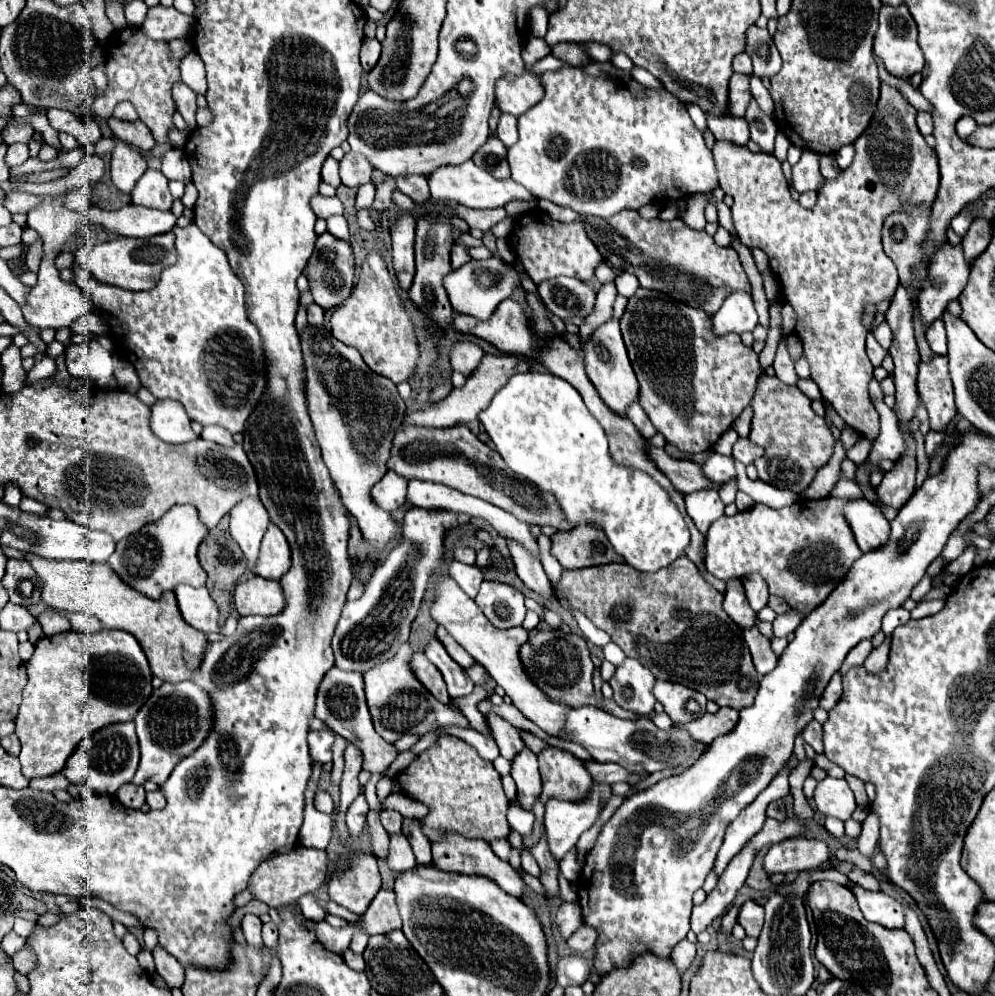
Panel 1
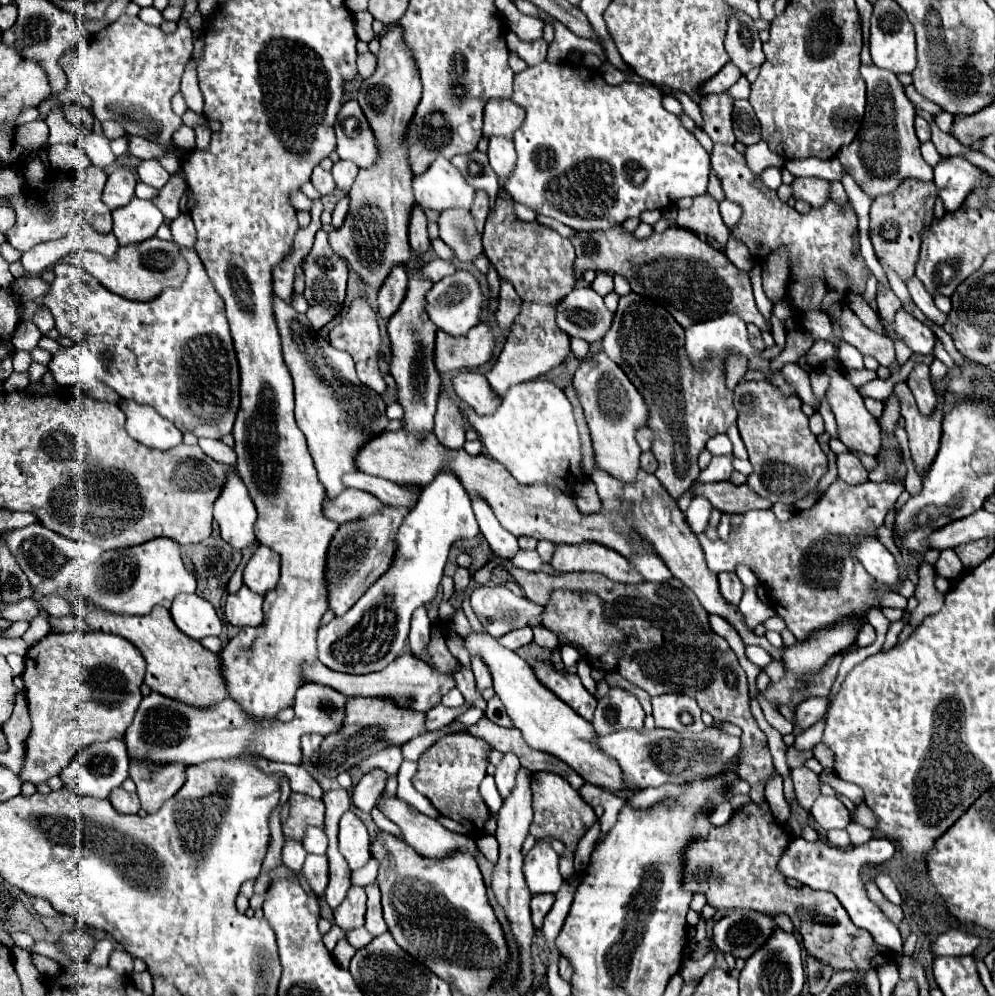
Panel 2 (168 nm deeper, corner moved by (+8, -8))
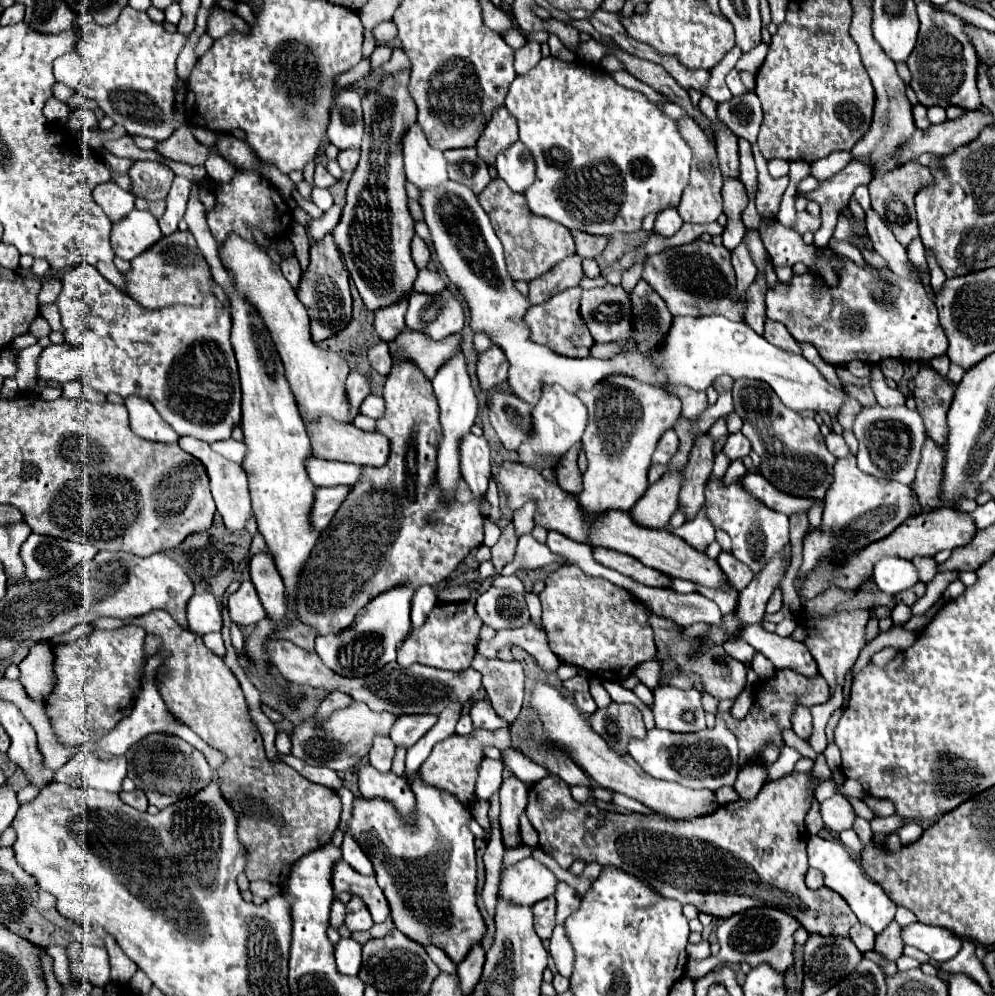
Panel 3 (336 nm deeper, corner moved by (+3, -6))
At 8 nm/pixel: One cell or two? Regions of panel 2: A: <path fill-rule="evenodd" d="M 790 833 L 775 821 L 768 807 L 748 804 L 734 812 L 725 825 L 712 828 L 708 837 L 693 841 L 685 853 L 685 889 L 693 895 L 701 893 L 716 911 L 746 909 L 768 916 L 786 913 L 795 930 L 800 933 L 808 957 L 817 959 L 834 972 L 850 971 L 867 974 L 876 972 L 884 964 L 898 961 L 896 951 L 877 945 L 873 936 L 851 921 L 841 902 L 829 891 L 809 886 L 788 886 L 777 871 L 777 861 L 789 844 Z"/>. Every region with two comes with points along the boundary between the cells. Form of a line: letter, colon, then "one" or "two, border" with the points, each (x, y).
A: one

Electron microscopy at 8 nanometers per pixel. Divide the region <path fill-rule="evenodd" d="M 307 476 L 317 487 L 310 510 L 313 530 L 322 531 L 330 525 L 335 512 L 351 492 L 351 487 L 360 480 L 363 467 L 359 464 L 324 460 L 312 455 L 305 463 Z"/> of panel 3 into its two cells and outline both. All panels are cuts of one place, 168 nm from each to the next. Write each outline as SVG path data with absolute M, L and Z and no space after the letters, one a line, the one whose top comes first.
M312 455L305 463L307 476L316 487L349 486L360 480L363 467L359 464L324 460Z
M349 486L317 487L309 514L313 530L322 531L330 525L335 512L349 492Z

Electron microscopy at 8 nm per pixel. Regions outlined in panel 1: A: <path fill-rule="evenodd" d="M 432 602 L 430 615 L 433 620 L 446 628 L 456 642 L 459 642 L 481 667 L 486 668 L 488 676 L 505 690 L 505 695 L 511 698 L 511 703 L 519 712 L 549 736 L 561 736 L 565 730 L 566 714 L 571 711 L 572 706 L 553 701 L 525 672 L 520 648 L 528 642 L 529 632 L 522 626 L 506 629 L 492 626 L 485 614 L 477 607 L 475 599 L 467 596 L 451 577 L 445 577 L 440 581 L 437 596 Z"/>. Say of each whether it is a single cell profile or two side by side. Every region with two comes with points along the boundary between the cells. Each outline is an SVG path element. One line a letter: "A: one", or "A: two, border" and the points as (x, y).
A: one

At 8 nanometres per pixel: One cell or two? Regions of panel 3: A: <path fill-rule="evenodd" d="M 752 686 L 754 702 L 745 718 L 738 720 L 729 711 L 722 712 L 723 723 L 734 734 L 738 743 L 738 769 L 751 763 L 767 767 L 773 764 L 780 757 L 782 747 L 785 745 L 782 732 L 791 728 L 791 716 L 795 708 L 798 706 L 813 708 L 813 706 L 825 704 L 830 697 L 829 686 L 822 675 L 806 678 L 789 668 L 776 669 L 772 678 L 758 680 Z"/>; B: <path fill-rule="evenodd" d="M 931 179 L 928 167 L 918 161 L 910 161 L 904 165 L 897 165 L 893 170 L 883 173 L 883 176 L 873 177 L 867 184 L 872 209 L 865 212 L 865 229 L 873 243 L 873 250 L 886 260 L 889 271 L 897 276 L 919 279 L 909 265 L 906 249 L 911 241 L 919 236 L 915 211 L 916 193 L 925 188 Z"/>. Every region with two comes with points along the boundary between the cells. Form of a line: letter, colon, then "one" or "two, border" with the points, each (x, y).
A: one
B: two, border (872, 209), (879, 215), (891, 233), (906, 247)

